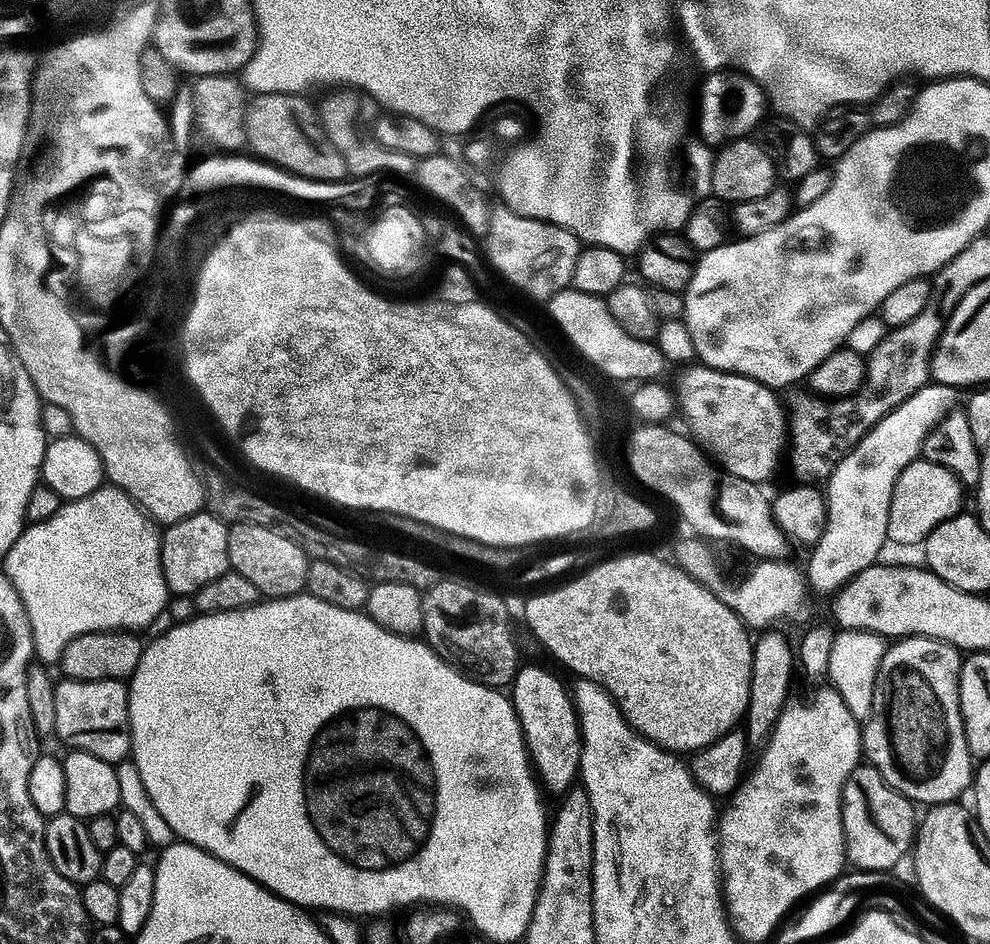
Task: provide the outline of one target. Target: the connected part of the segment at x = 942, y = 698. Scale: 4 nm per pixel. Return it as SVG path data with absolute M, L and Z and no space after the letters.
M909 636L907 640L897 640L889 647L876 679L874 706L862 728L863 755L895 792L901 792L917 806L955 804L964 798L960 796L967 792L969 795L974 784L974 761L966 742L966 726L962 722L958 698L958 682L963 665L960 649L946 642Z

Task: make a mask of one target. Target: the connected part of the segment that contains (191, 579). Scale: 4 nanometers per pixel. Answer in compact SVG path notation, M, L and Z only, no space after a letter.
M201 514L173 524L163 533L160 542L162 570L166 574L168 590L172 596L195 597L202 590L202 586L218 582L218 578L230 571L232 563L229 531L229 525L222 523L216 516Z

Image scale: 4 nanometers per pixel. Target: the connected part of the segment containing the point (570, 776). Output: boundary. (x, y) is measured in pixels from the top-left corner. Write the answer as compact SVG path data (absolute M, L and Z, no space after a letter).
M521 667L516 680L510 685L510 699L516 708L520 725L524 731L524 741L528 747L528 754L532 757L532 767L543 787L556 795L563 797L577 783L582 762L584 740L580 737L580 722L576 719L576 709L572 697L548 672L540 668Z

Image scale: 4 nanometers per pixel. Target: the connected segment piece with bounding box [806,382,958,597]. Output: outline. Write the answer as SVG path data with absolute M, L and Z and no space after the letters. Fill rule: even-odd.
M929 383L874 426L845 456L826 481L828 521L821 540L811 549L806 575L813 593L831 597L845 588L859 572L877 567L884 546L889 543L887 527L890 502L898 478L911 463L924 455L924 444L950 413L957 411L957 389ZM828 487L828 488L827 488ZM832 592L832 593L831 593Z

